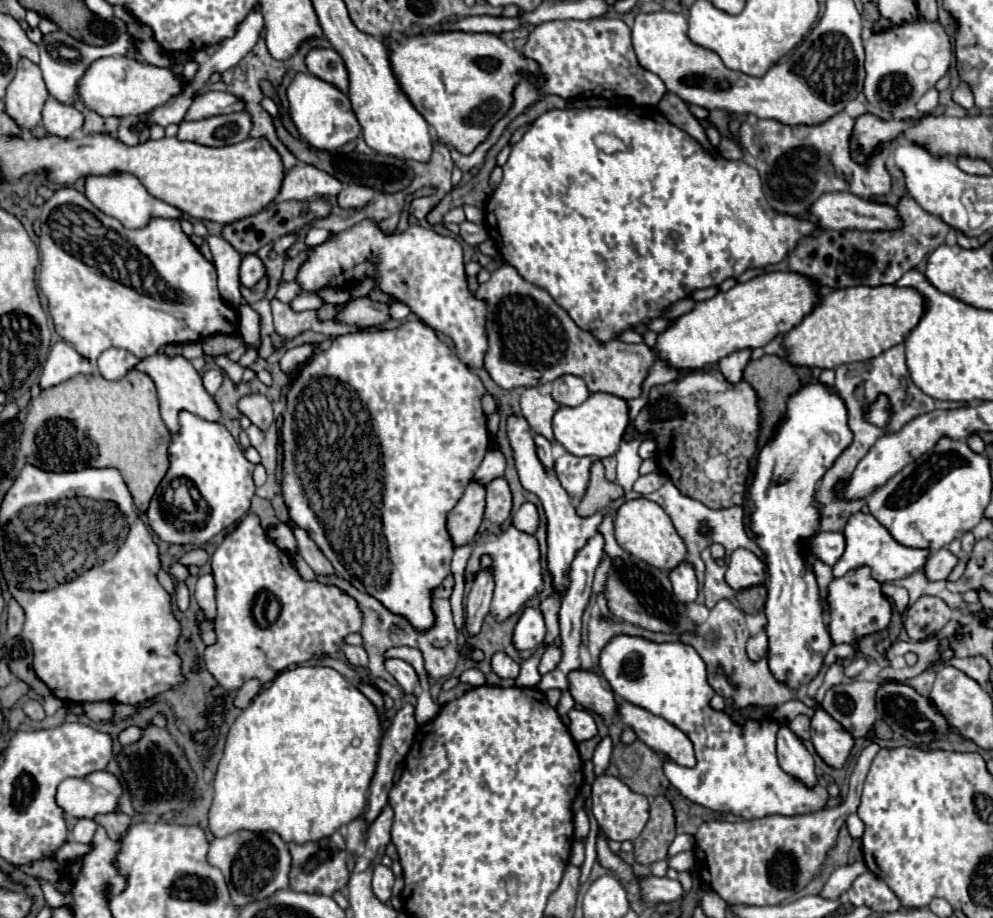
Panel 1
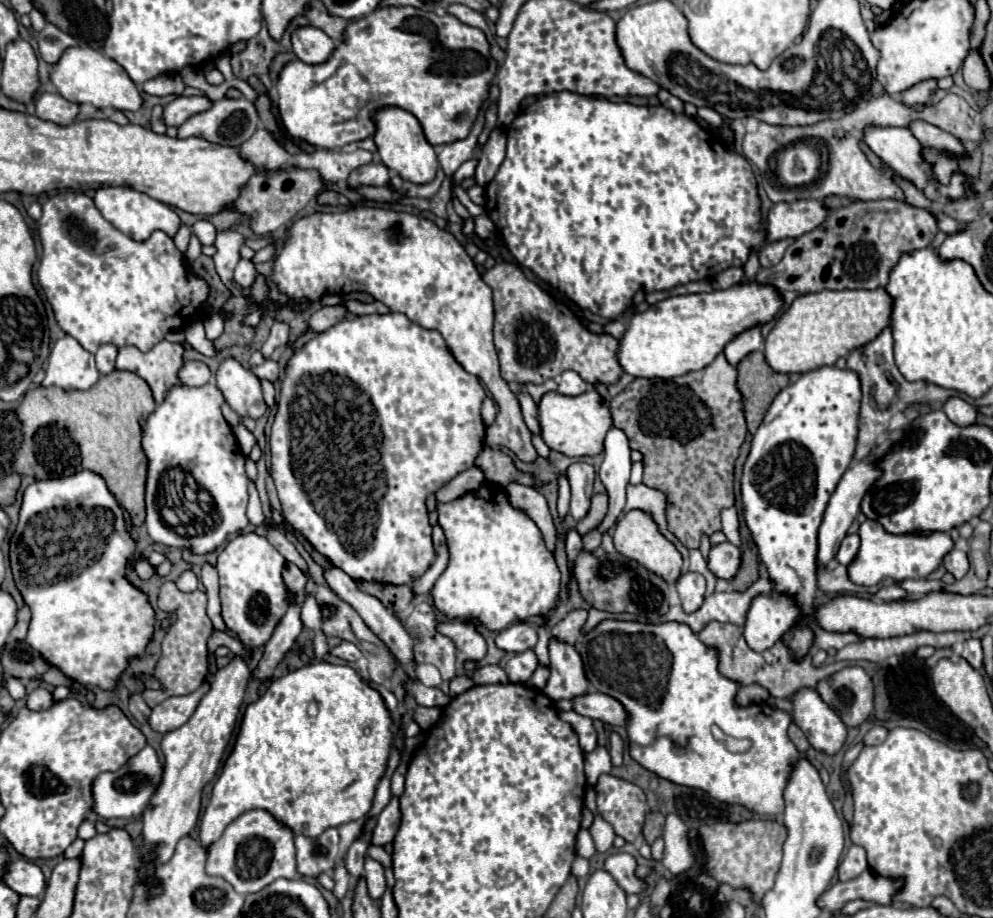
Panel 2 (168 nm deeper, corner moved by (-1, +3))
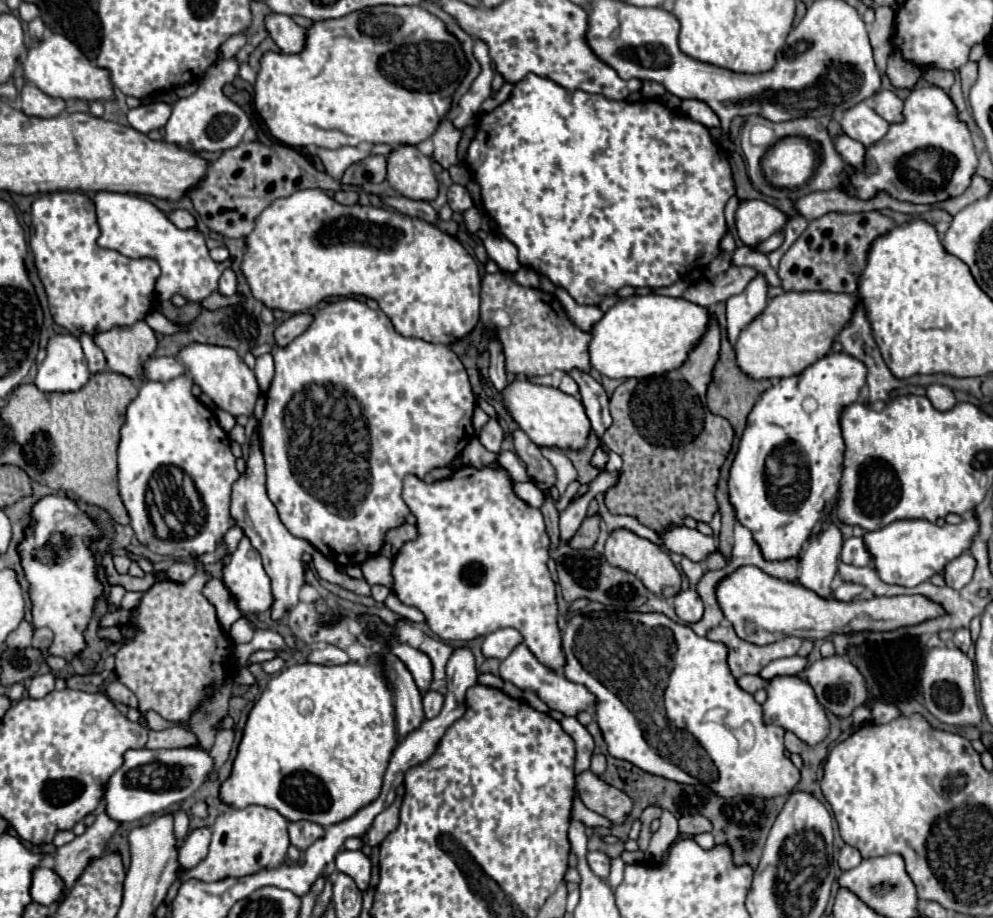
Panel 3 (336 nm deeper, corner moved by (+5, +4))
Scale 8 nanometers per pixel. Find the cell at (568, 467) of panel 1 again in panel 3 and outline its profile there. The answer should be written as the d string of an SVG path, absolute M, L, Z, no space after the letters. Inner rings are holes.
M580 498L572 504L568 504L568 508L564 512L560 512L560 538L562 542L570 542L572 536L576 534L576 530L580 528L582 520L586 518L586 510L592 498Z

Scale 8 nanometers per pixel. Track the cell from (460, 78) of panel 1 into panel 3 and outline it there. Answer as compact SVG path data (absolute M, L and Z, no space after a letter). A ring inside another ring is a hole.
M374 6L346 18L312 22L312 26L316 28L306 30L306 44L298 54L266 52L260 60L254 82L254 106L276 140L292 148L310 144L322 148L356 146L364 152L368 148L371 155L372 144L414 146L434 134L450 108L460 78L468 70L460 42L448 34L442 20L420 6Z

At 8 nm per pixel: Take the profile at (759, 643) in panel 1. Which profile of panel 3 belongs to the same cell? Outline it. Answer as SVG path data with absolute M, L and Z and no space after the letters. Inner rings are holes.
M740 566L732 574L724 576L716 584L716 600L718 606L736 630L736 634L754 644L770 644L778 642L786 636L798 638L828 638L838 632L854 632L854 630L896 630L900 626L920 624L928 618L936 618L942 614L942 608L924 596L874 596L870 600L852 600L838 602L834 598L820 598L812 590L806 590L800 584L792 584L786 580L770 578L766 572L756 566Z

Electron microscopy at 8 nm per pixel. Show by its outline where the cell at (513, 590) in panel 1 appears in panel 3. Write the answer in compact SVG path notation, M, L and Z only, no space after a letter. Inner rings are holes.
M462 466L448 478L432 484L408 474L404 478L402 498L416 516L418 536L402 544L392 558L392 592L398 600L406 606L418 608L424 614L428 628L442 640L468 642L502 626L512 626L524 636L524 644L544 666L560 672L564 666L564 654L562 634L556 624L556 584L546 566L550 558L550 538L540 508L532 508L516 496L510 472L502 466Z

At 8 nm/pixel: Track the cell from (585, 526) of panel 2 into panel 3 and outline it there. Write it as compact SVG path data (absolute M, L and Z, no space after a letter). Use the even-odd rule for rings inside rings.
M598 514L586 518L582 522L582 526L578 528L576 536L570 540L570 546L574 546L574 550L592 548L596 544L596 540L598 540L598 522L600 522L600 516Z

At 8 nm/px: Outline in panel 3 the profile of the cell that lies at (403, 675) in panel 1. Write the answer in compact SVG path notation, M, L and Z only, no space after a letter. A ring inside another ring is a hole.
M430 690L428 694L424 694L422 704L424 704L424 714L430 720L430 718L434 718L434 716L440 714L440 710L444 706L444 696L438 694L438 692L434 692L434 690Z

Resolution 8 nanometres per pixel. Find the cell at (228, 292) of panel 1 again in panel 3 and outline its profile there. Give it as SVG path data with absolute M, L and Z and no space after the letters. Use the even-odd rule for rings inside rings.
M172 210L172 212L168 212L168 218L170 218L178 228L182 228L182 230L186 230L186 228L196 228L194 216L192 216L190 212L186 212L186 210Z

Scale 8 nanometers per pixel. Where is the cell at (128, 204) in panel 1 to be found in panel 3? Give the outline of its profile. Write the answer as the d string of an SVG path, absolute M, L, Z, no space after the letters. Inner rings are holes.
M98 192L94 204L100 224L100 248L118 250L128 258L152 258L160 264L160 276L156 278L154 286L156 298L160 302L170 300L174 294L180 294L188 302L200 302L218 288L218 278L230 264L230 260L226 260L224 264L216 264L208 254L200 230L176 228L162 210L158 210L148 200L132 194Z

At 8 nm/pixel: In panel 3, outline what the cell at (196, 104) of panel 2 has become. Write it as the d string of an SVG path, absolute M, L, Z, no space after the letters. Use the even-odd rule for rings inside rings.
M164 102L142 104L128 112L128 124L142 134L162 128L168 122L168 118L170 118L170 106Z

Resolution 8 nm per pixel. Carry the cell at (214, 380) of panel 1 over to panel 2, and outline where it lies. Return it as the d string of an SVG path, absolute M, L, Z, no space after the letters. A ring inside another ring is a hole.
M186 361L184 367L180 369L180 379L188 387L202 387L204 383L210 381L210 377L212 373L208 365L202 361Z

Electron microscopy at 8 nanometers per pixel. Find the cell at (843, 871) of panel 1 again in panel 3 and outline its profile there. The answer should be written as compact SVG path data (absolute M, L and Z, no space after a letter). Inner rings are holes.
M844 846L842 850L840 850L840 856L838 856L838 866L840 866L840 870L850 870L850 868L854 868L854 866L858 866L862 862L862 856L860 856L860 852L854 848L854 846Z

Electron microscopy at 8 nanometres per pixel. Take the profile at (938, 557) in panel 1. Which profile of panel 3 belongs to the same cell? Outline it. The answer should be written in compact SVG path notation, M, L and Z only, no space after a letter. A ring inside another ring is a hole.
M964 552L962 556L958 556L956 560L952 560L946 570L944 570L944 578L946 578L946 584L954 590L960 590L964 588L970 580L972 580L972 574L974 574L974 568L976 568L976 560L970 552Z

